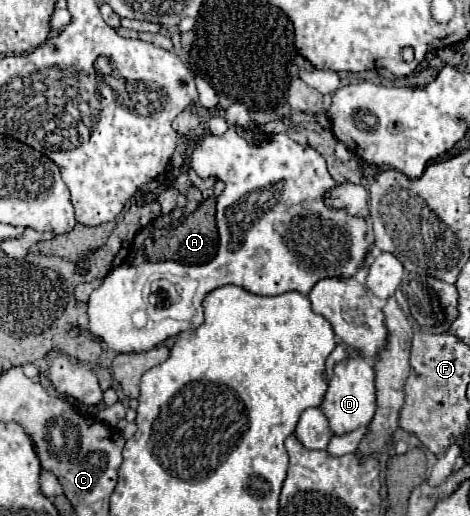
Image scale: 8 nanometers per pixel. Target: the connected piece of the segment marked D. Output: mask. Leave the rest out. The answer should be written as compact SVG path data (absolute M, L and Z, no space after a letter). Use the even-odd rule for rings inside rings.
M353 356L335 366L335 376L329 380L329 388L321 402L321 410L335 436L349 434L361 426L367 426L375 414L375 372L367 358Z

